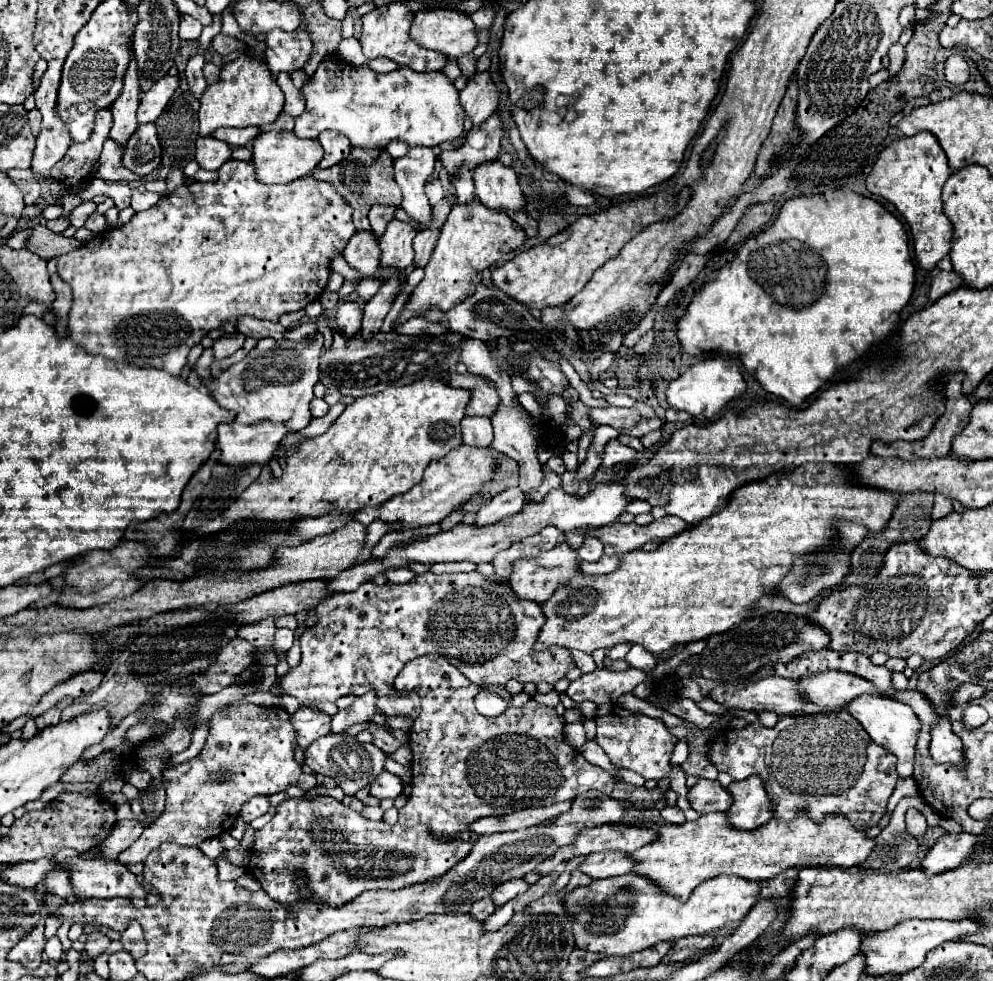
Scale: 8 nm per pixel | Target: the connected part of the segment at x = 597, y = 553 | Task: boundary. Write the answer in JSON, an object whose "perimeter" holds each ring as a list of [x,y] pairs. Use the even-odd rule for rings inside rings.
{"perimeter":[[[587,535],[577,553],[579,553],[579,557],[581,557],[583,561],[599,561],[601,555],[603,555],[603,543],[601,543],[597,537]]]}

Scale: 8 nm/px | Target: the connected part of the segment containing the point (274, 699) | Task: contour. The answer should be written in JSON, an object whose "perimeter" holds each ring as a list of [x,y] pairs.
{"perimeter":[[[255,692],[253,694],[248,694],[245,696],[245,700],[248,703],[253,703],[256,705],[267,706],[267,707],[280,707],[281,696],[273,695],[268,692]]]}

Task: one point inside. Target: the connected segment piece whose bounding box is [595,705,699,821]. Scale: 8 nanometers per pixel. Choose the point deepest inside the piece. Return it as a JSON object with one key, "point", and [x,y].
{"point":[632,741]}

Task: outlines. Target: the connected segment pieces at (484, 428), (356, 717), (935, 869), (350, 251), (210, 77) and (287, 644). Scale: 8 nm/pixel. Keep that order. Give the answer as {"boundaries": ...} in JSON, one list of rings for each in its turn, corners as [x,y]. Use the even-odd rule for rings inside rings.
{"boundaries":[[[[463,417],[461,433],[463,443],[471,447],[489,447],[493,441],[493,427],[487,417]]],[[[369,691],[369,695],[357,697],[349,709],[343,709],[337,715],[333,715],[331,733],[343,733],[343,729],[349,725],[371,721],[371,717],[379,713],[377,701],[379,701],[379,695],[375,691]]],[[[965,831],[963,833],[955,833],[955,835],[947,833],[927,853],[927,857],[921,863],[921,867],[925,871],[929,871],[931,875],[949,871],[953,867],[959,867],[965,861],[969,861],[969,855],[973,855],[973,847],[975,845],[977,845],[977,835],[969,835]]],[[[367,231],[355,233],[349,239],[349,243],[345,245],[343,257],[363,277],[373,277],[379,269],[379,259],[381,259],[381,249],[379,249],[377,237]]],[[[207,61],[205,65],[203,65],[203,77],[205,77],[205,81],[207,81],[207,85],[213,85],[217,79],[219,79],[219,65],[215,65],[213,61]]],[[[277,629],[277,633],[275,633],[275,645],[281,651],[289,651],[293,645],[293,639],[295,637],[293,637],[291,629]]]]}

